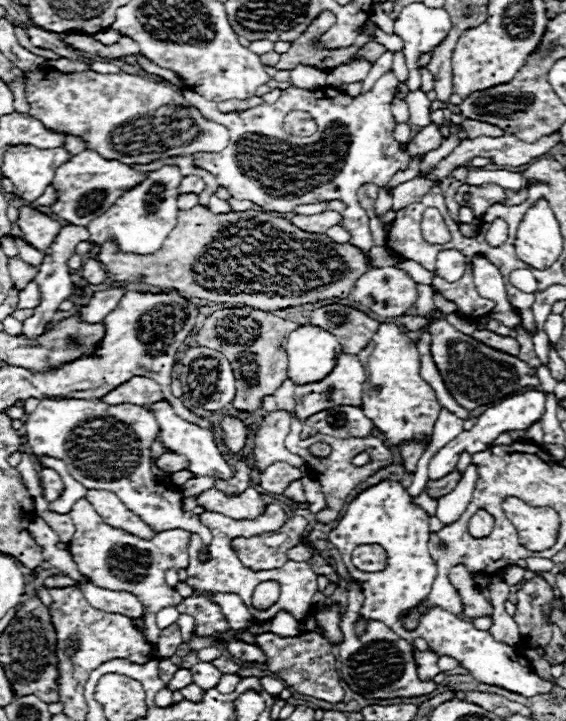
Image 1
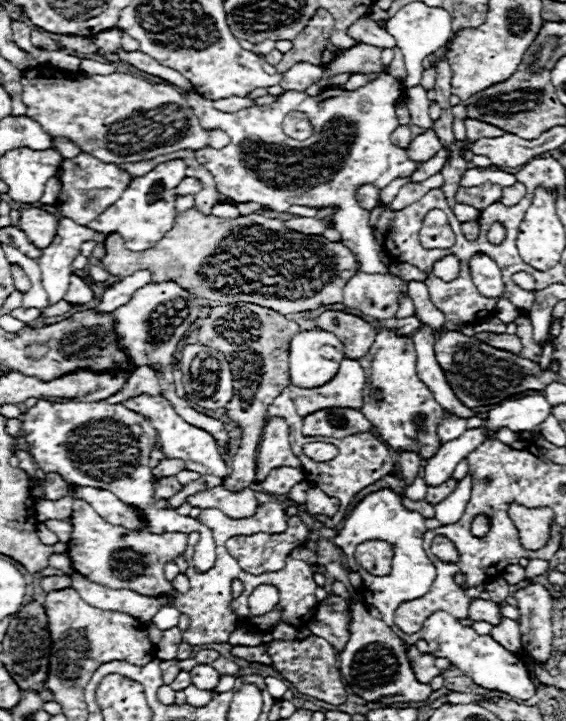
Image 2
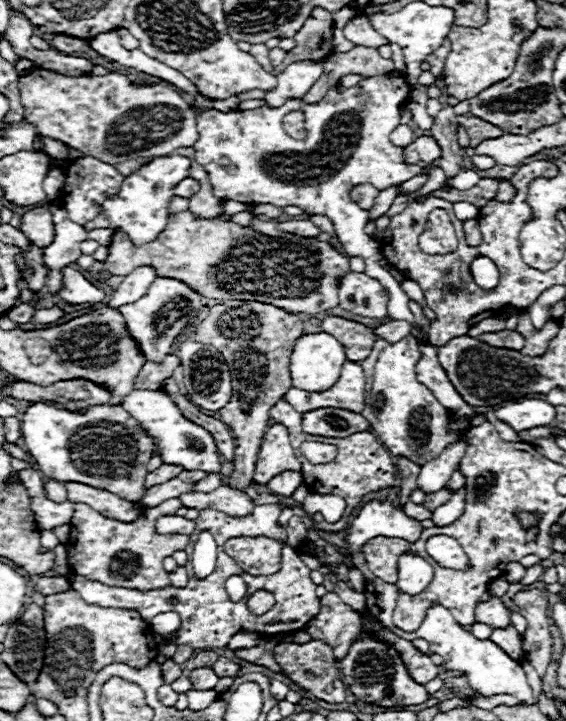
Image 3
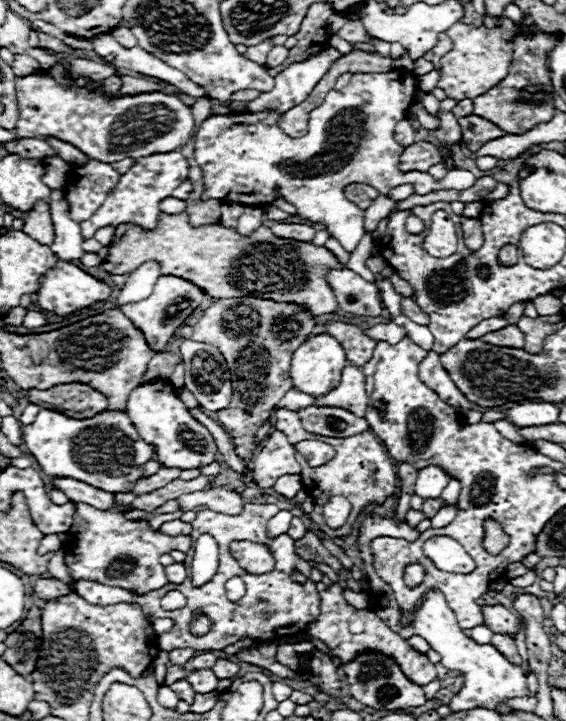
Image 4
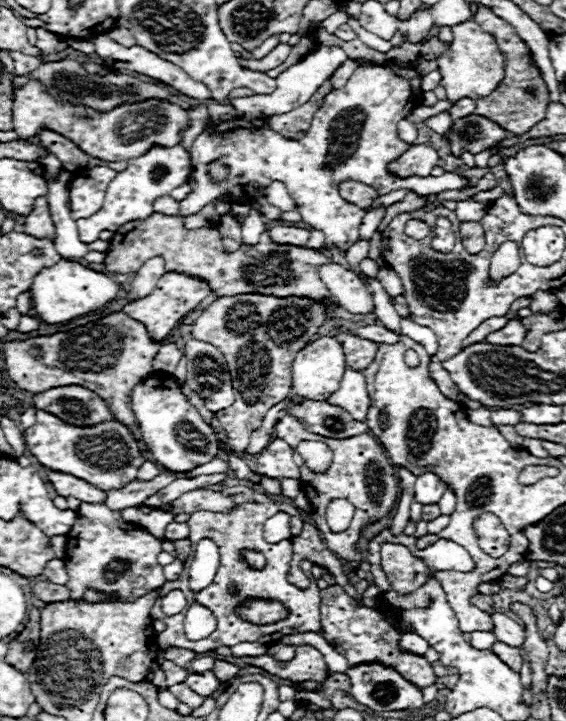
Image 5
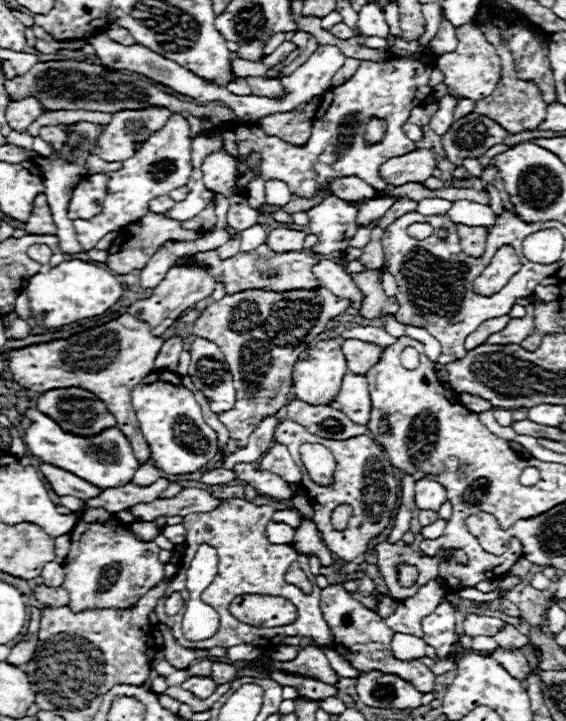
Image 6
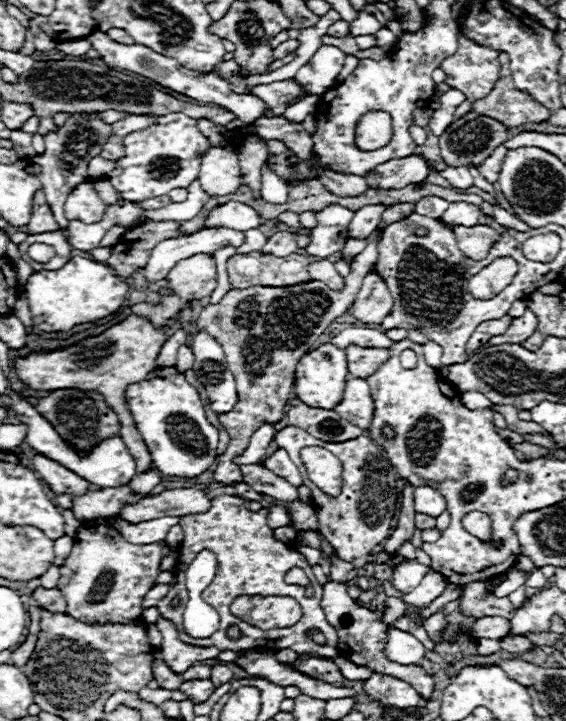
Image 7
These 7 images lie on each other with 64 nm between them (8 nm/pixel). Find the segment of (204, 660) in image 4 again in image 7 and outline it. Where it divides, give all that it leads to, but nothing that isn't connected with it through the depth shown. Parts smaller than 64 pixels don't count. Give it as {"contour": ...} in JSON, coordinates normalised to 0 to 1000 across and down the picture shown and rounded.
{"contour":[[[346,921],[325,932],[325,943],[360,943],[371,940],[371,924],[364,921]]]}

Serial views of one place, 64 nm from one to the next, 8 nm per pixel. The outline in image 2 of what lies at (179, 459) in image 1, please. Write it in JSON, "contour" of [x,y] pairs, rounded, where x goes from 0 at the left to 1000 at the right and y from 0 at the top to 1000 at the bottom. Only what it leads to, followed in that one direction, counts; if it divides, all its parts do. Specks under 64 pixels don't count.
{"contour":[[[290,635],[290,638],[269,652],[269,660],[272,660],[272,666],[283,666],[283,663],[311,660],[318,652],[325,652],[325,641],[322,641],[322,638],[297,638],[297,635]]]}

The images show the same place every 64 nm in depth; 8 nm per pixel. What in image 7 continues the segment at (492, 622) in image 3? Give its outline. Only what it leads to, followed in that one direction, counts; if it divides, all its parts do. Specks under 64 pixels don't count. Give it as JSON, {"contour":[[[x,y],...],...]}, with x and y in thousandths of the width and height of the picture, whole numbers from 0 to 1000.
{"contour":[[[894,882],[887,885],[887,899],[901,907],[922,907],[933,904],[943,893],[929,882]]]}

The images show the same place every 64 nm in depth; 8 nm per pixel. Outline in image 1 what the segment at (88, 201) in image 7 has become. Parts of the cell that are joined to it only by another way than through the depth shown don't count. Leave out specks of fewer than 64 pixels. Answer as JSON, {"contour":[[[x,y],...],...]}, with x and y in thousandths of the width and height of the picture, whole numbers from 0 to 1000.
{"contour":[[[148,208],[99,236],[92,255],[99,261],[102,277],[92,283],[92,294],[124,311],[155,313],[155,308],[180,300],[226,261],[237,261],[258,244],[261,241],[247,241],[208,222],[184,222],[173,211]]]}

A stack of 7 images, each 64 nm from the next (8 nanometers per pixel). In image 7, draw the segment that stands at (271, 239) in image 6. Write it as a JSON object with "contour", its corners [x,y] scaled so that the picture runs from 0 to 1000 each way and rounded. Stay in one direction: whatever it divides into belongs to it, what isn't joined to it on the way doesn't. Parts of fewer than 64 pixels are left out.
{"contour":[[[488,322],[463,341],[466,352],[484,352],[484,355],[495,355],[495,358],[502,358],[502,355],[523,350],[523,347],[527,347],[527,341],[523,341],[523,325],[516,325],[516,322]]]}

